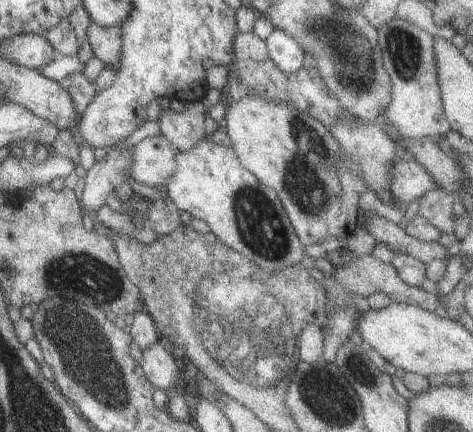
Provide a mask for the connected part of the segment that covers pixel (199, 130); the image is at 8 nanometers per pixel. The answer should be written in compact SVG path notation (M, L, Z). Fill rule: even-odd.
M185 102L185 110L173 112L163 110L157 118L157 126L161 136L165 136L171 146L179 152L193 148L199 140L203 140L203 118L207 114L207 106L203 102Z

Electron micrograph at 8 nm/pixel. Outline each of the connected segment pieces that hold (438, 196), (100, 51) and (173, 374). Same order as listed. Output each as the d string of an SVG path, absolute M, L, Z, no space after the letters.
M433 188L419 198L417 214L433 224L441 234L451 234L455 228L455 214L451 210L453 194L441 188Z
M89 24L87 42L91 44L93 58L99 58L105 66L117 66L121 56L121 26L103 28L99 24Z
M155 342L147 350L143 350L139 366L141 366L145 378L149 380L149 384L155 386L155 390L163 390L163 392L171 394L173 388L177 386L179 372L177 372L177 366L173 360L175 360L175 356L167 354L159 342Z

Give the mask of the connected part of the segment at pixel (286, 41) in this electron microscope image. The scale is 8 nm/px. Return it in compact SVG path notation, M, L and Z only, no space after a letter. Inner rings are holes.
M273 30L265 38L265 46L267 46L269 60L287 76L291 76L293 72L299 72L299 68L307 64L303 48L283 30Z

